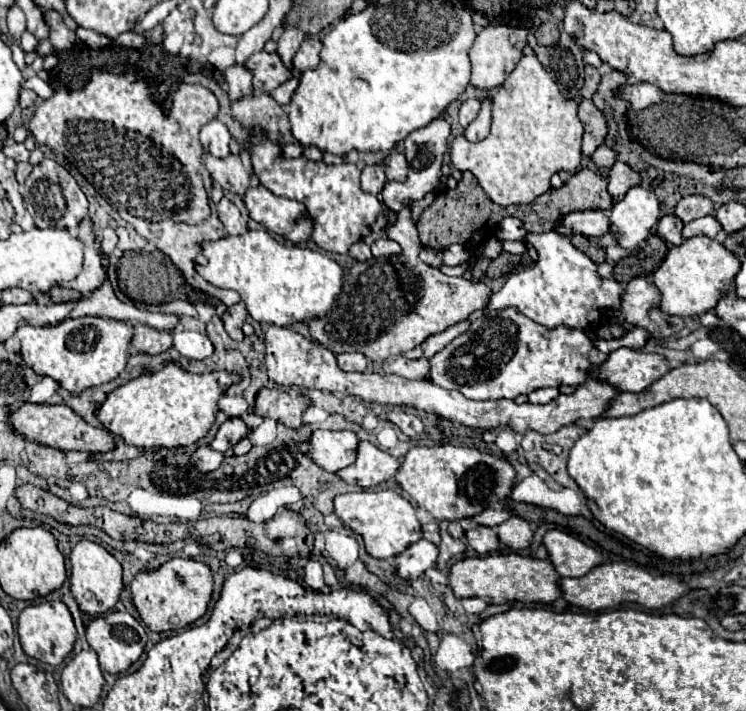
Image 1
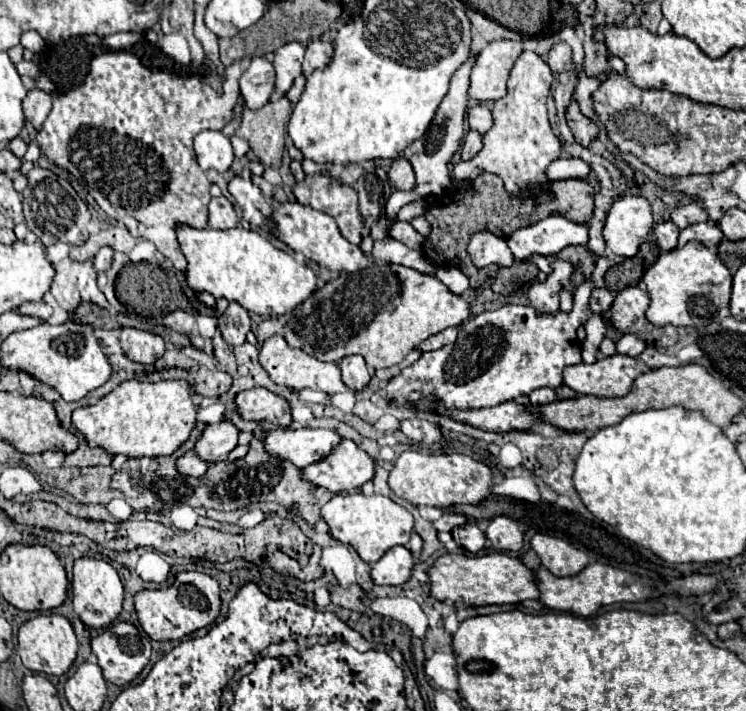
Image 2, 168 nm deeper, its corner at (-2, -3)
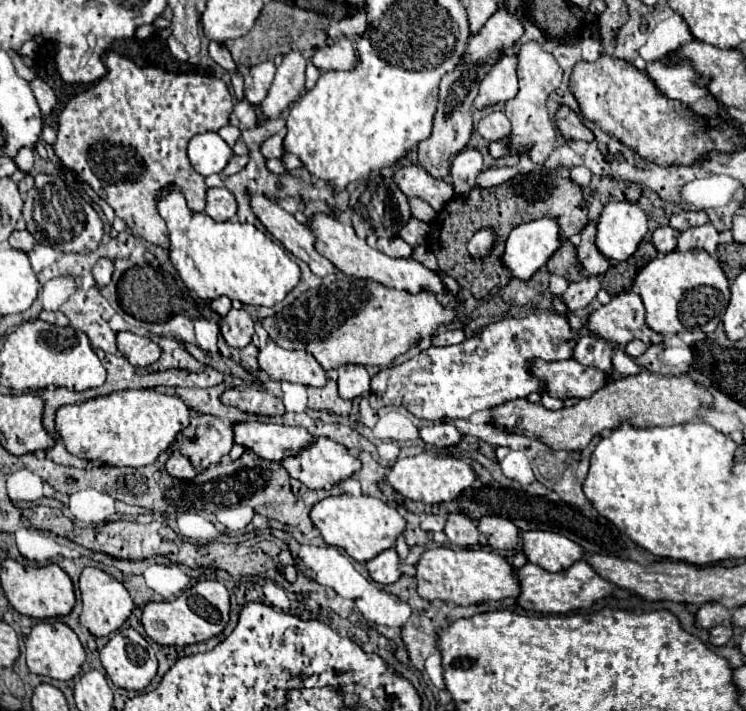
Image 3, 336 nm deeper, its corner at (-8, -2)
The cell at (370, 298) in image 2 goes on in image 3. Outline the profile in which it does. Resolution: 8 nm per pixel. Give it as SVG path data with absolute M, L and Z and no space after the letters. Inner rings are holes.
M338 277L338 281L324 283L318 289L308 289L302 293L292 305L284 307L282 313L266 317L262 321L264 329L270 333L270 339L276 341L284 349L304 349L316 357L316 361L324 369L338 369L346 363L360 363L360 365L390 365L398 355L404 355L410 347L414 347L422 339L430 339L442 325L450 325L456 317L454 309L442 307L432 291L408 293L384 287L382 283L372 283L366 279L356 277Z

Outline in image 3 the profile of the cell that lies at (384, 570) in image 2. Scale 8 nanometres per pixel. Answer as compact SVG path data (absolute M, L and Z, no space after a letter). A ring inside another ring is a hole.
M386 549L380 555L376 555L372 561L366 563L366 569L370 573L370 577L380 583L380 585L388 585L388 583L396 583L400 579L400 571L398 571L398 553L396 549Z

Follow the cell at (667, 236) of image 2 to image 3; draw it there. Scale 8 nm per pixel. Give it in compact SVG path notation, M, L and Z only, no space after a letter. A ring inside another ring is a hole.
M658 227L652 235L652 243L658 249L658 253L670 253L676 249L678 231L672 227Z

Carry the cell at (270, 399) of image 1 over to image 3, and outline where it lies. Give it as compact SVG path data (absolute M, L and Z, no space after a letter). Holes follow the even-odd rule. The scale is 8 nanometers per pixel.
M234 387L228 389L226 393L222 393L222 403L224 405L232 405L244 413L252 413L252 415L268 415L268 417L276 417L276 415L284 415L284 405L282 401L268 393L268 391L260 391L260 389L248 389L248 387Z

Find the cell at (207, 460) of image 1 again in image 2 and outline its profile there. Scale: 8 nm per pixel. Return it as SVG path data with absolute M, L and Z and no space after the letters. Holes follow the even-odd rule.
M188 450L184 456L176 460L176 470L184 476L202 476L208 470L208 464L198 456L194 456L192 450Z

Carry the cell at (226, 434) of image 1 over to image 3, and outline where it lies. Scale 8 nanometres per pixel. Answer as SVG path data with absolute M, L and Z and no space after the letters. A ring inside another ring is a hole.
M196 415L178 437L178 451L186 455L198 471L220 463L232 449L232 423L214 415Z

